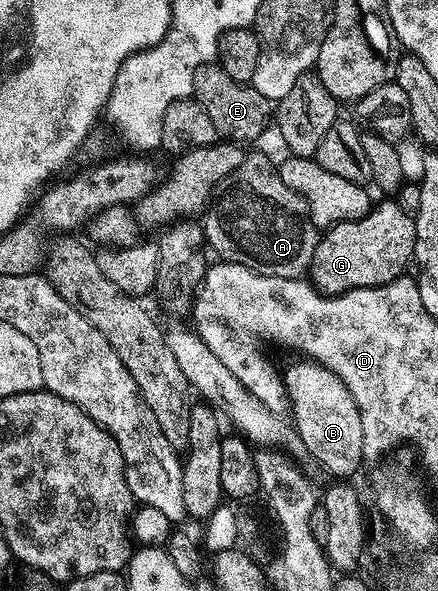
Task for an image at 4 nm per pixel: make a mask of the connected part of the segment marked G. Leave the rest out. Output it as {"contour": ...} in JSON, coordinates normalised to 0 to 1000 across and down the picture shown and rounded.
{"contour":[[[874,338],[858,347],[829,369],[804,376],[772,376],[767,382],[753,384],[731,401],[724,420],[715,426],[705,475],[731,497],[763,501],[783,497],[792,491],[822,491],[845,484],[877,484],[900,470],[922,469],[920,457],[941,448],[947,435],[947,371],[936,360],[927,362],[902,338]]]}

